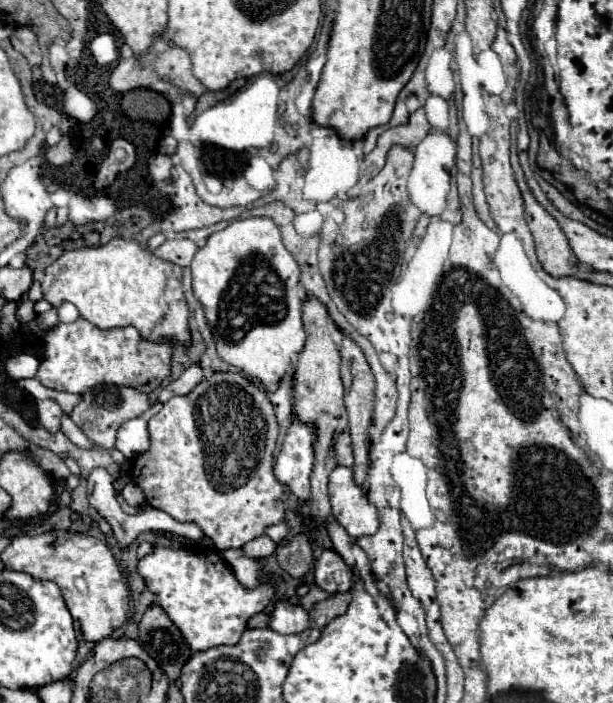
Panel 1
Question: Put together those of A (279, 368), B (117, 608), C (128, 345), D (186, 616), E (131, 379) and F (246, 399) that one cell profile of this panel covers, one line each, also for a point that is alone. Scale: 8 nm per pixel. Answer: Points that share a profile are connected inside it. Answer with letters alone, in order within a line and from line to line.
A
B
C E
D
F

